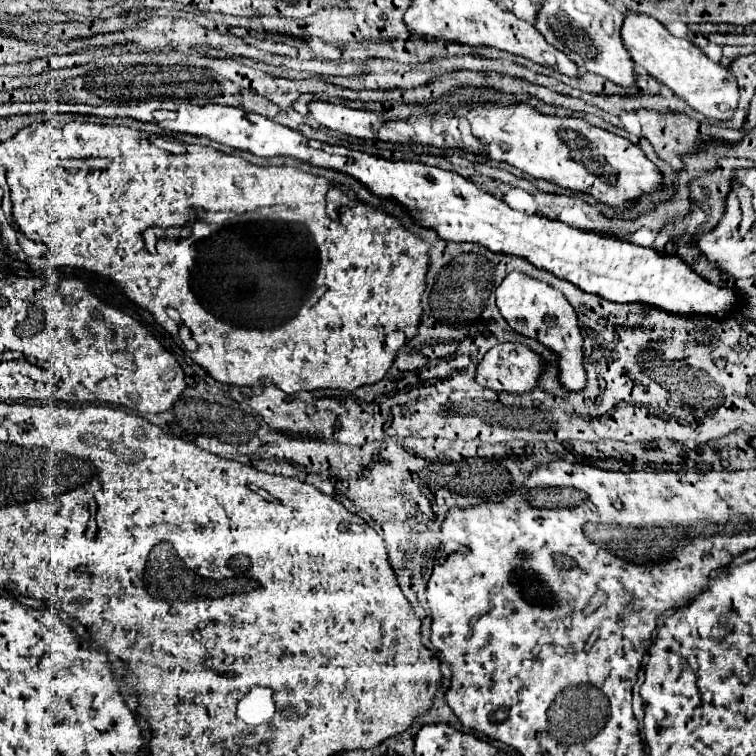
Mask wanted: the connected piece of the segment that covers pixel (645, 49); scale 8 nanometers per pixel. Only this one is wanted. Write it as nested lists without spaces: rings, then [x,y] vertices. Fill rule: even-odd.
[[[642,14],[626,16],[622,24],[622,40],[632,60],[660,84],[668,86],[678,98],[688,102],[690,108],[718,122],[732,118],[740,98],[736,78],[724,66],[712,62],[696,44],[684,38],[676,38],[658,20]]]

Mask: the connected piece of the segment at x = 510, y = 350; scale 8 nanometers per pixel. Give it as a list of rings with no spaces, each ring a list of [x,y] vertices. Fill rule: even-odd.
[[[498,344],[484,355],[476,380],[496,392],[530,392],[536,388],[542,360],[528,346]]]

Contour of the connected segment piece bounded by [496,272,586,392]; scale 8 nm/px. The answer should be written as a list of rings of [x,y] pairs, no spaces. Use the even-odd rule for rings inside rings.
[[[516,272],[516,274],[508,274],[496,288],[496,306],[514,332],[538,340],[556,354],[558,382],[568,392],[580,392],[586,388],[584,348],[582,348],[582,334],[580,334],[577,314],[561,292],[550,288],[544,282],[528,278],[526,274]],[[534,294],[542,298],[536,304],[534,304]]]

